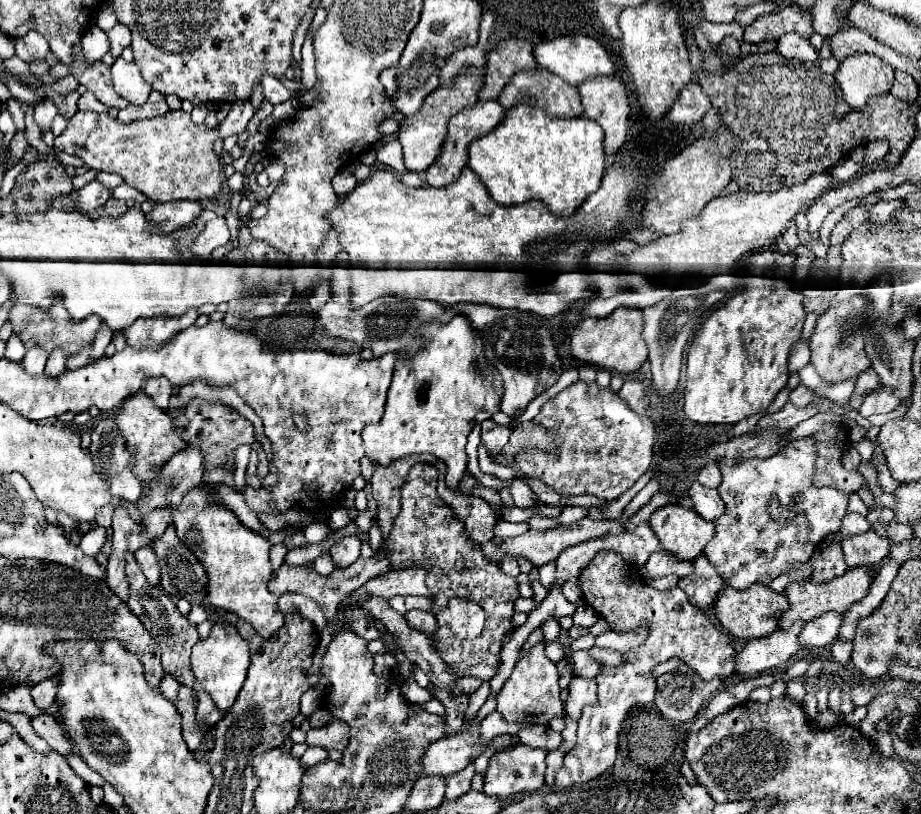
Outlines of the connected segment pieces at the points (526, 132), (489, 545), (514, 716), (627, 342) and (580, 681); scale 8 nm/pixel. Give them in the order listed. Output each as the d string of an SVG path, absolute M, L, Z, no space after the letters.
M521 102L511 106L489 134L469 144L467 166L479 174L495 202L509 206L539 198L557 216L571 216L601 184L605 172L603 132L587 116L555 118Z
M583 518L583 520L579 520L577 524L571 524L571 526L557 526L557 528L549 528L549 530L543 530L543 532L539 532L539 530L527 530L525 534L519 534L519 536L513 536L513 538L503 538L501 540L501 544L495 544L493 540L489 540L489 542L485 542L485 544L481 544L479 548L481 548L481 552L483 552L483 556L487 558L487 560L491 560L491 562L501 562L505 556L515 556L515 558L527 558L533 566L543 566L543 564L547 564L547 562L553 562L553 560L557 560L557 556L567 548L567 546L573 546L573 544L577 544L577 542L581 542L581 540L589 540L589 538L595 538L595 536L603 536L603 534L609 534L609 532L613 532L613 534L619 534L619 532L625 532L625 528L623 528L623 524L619 524L619 522L615 522L615 520L601 520L601 522L595 522L595 520L591 520L591 518Z
M539 642L517 660L513 674L497 694L497 712L507 722L519 722L521 726L547 724L553 716L563 716L563 704L559 700L561 690L557 682L559 682L557 666L545 656L545 642Z
M615 308L605 318L583 318L571 334L571 352L577 360L587 362L591 366L629 374L641 368L647 360L647 344L641 336L643 332L643 316L637 308Z
M573 676L571 684L569 684L569 700L567 700L565 712L571 718L579 720L581 708L585 704L593 704L593 700L597 700L597 684L595 684L595 680Z

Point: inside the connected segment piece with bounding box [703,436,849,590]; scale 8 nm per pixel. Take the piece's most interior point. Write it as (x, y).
(749, 546)

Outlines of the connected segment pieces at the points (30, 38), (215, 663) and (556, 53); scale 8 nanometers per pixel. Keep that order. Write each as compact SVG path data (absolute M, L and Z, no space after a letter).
M31 30L29 34L15 40L15 55L25 62L45 60L47 54L49 54L49 44L47 44L45 36L41 36L35 30Z
M219 622L211 628L209 638L199 640L193 646L191 670L195 678L199 680L199 684L203 686L203 690L211 696L215 706L223 712L229 710L233 700L237 698L237 692L241 690L241 684L245 682L247 668L249 668L249 646L247 646L247 640L241 638L241 634L237 634L235 626Z
M584 34L561 35L553 40L541 42L533 48L533 56L541 68L561 76L567 84L575 86L581 84L581 80L587 80L589 76L611 76L615 72L607 50L595 38Z

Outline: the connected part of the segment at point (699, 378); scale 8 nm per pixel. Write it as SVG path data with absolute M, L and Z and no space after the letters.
M759 276L759 287L757 279L753 279L755 288L731 296L721 308L717 308L705 320L689 346L687 382L683 390L685 414L689 420L701 424L737 424L751 414L763 414L775 396L787 386L789 354L791 348L801 340L801 328L805 322L803 296L782 279Z

